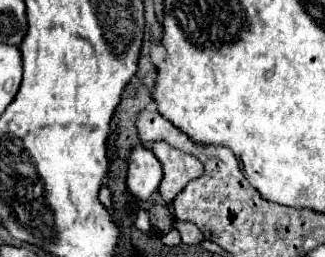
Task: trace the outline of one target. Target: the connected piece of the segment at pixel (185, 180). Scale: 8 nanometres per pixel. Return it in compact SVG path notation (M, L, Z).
M154 143L152 147L154 155L158 157L158 161L162 163L164 169L164 179L160 183L160 195L162 199L170 205L176 195L194 179L204 175L204 167L198 159L194 159L192 155L186 155L174 147L170 147L168 143Z

